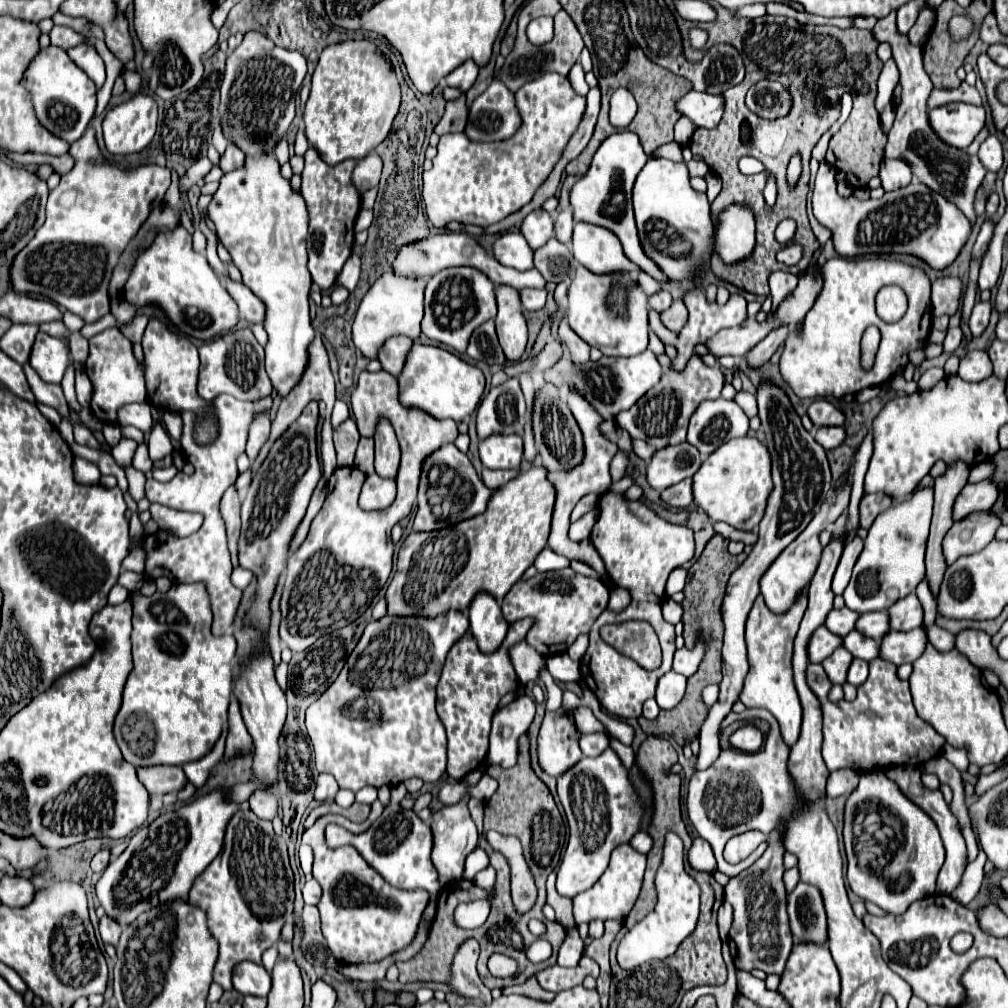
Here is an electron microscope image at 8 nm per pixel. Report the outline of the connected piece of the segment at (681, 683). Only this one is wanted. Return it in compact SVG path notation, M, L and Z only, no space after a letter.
M667 672L659 684L657 684L657 694L655 700L659 704L661 710L671 710L675 708L683 696L685 696L685 688L687 688L687 678L677 674L677 672Z

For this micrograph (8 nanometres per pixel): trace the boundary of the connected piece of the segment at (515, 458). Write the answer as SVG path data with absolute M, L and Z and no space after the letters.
M493 434L479 442L479 456L485 468L519 468L523 460L523 438Z

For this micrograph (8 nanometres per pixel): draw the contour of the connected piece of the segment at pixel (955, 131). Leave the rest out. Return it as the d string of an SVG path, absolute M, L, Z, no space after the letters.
M947 104L929 112L929 122L943 142L955 148L967 148L985 126L985 108L971 104Z

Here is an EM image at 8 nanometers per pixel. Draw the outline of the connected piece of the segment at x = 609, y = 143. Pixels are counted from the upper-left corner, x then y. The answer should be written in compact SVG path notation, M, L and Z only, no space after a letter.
M631 132L611 134L595 152L589 172L573 186L571 206L575 212L575 220L591 222L591 224L611 230L621 240L625 256L633 264L637 264L643 272L647 272L649 276L653 276L659 282L671 282L671 278L667 278L663 274L663 270L659 270L659 266L655 266L655 262L651 262L651 258L647 258L647 254L643 254L643 246L641 246L637 224L635 224L631 190L633 190L633 182L635 182L637 174L641 172L641 168L645 166L645 162L647 162L647 154L643 152L639 138L635 134L631 134Z

